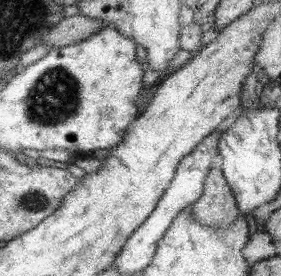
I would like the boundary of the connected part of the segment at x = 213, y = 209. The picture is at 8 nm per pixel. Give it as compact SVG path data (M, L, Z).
M211 168L204 184L203 195L190 206L191 215L207 227L227 229L240 212L222 169Z

